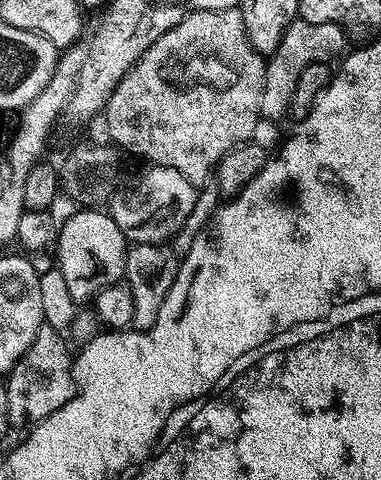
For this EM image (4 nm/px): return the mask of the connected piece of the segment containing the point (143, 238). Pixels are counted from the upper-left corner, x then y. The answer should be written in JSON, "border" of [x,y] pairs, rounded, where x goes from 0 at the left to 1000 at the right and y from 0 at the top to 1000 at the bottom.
{"border":[[[428,344],[394,348],[365,373],[362,385],[344,394],[315,394],[286,413],[291,419],[283,442],[304,473],[315,473],[315,481],[331,492],[333,504],[357,510],[423,510],[444,504],[483,473],[522,406],[514,388],[483,373],[472,356]]]}

